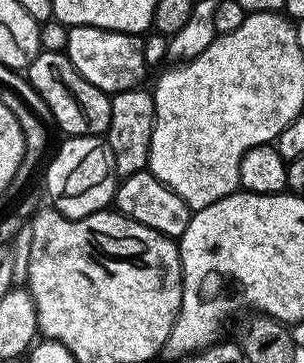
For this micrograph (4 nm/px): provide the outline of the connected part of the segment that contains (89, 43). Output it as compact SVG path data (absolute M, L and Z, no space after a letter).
M73 26L67 32L65 53L73 68L77 68L77 72L81 72L89 84L109 95L142 87L143 77L149 74L149 67L145 64L143 38L137 34L122 34L96 26Z

